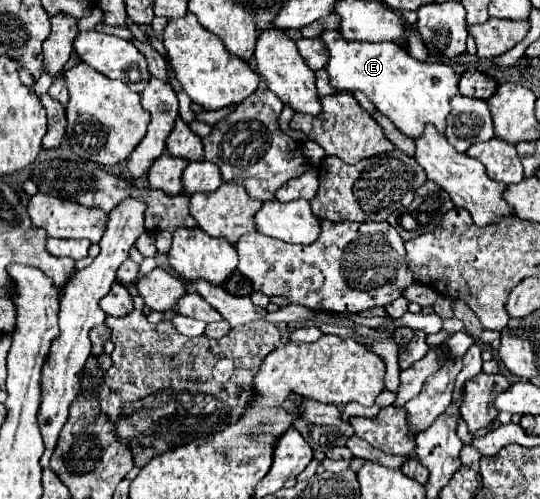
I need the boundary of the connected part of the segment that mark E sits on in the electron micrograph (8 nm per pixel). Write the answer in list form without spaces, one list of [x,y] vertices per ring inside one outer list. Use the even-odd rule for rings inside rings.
[[[325,30],[319,34],[321,42],[327,46],[329,60],[323,70],[315,72],[317,90],[321,96],[335,94],[335,92],[353,92],[357,102],[371,114],[371,110],[379,110],[383,116],[393,120],[393,124],[411,138],[421,136],[423,126],[427,122],[435,124],[439,132],[445,130],[445,116],[449,114],[449,98],[457,94],[455,72],[447,64],[433,64],[433,62],[419,62],[409,52],[393,42],[349,42],[339,32]],[[329,84],[335,88],[331,88]],[[373,104],[375,108],[373,108]]]

